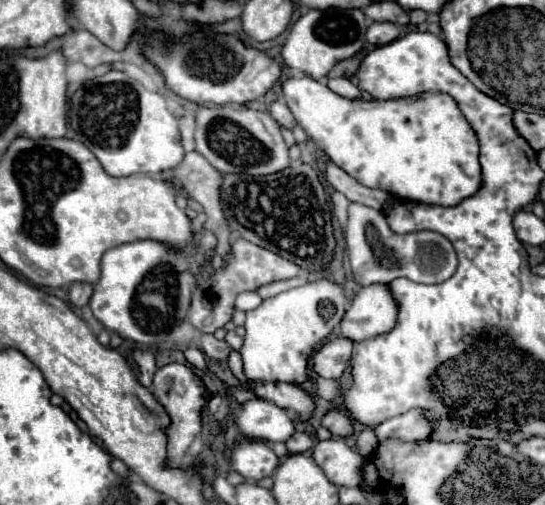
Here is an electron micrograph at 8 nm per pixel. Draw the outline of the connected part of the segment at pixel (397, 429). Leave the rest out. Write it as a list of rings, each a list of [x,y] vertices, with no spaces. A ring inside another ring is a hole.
[[[414,408],[406,414],[394,416],[382,424],[376,426],[376,438],[378,442],[384,438],[400,438],[400,440],[418,440],[428,438],[434,430],[434,424],[426,418],[422,408]]]

